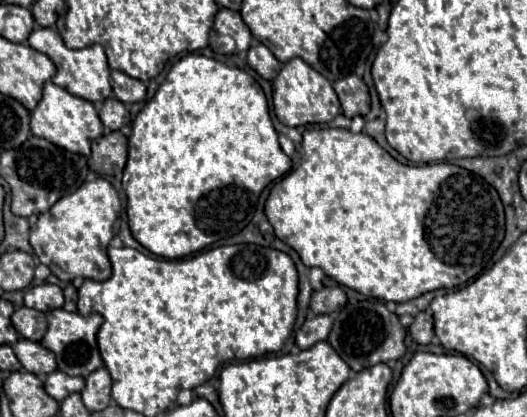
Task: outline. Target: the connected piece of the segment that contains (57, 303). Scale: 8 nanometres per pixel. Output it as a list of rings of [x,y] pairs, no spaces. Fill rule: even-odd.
[[[38,284],[38,286],[32,286],[24,292],[24,304],[28,308],[48,312],[48,310],[54,310],[54,308],[62,308],[64,296],[62,296],[60,286]]]

